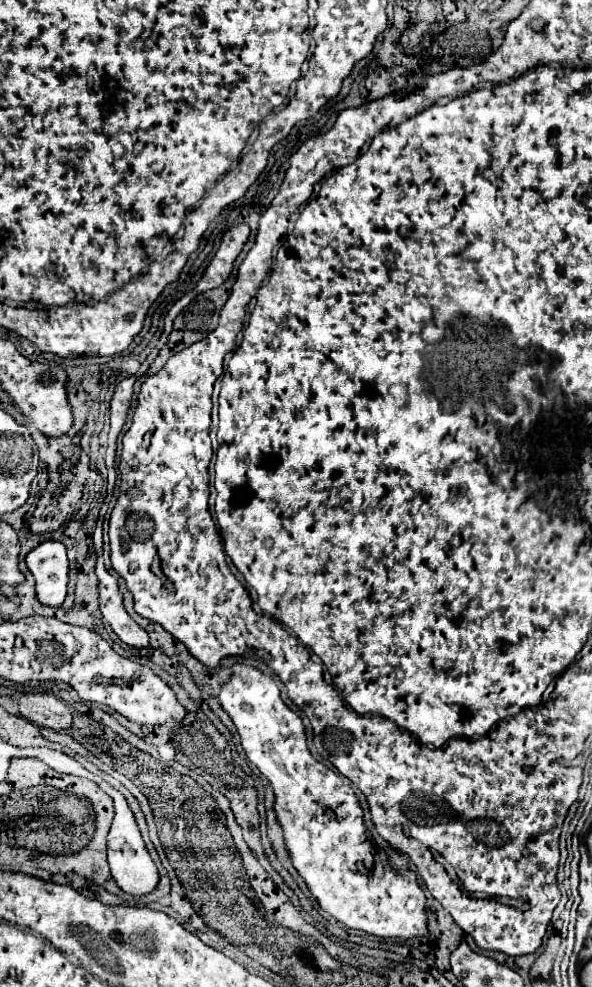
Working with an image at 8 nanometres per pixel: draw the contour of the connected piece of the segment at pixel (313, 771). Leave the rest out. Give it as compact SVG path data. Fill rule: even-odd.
M233 664L231 676L227 682L223 682L221 692L217 694L217 700L225 714L233 720L239 736L241 746L249 758L251 764L259 768L259 772L269 780L273 792L275 792L275 814L277 822L283 828L285 838L285 850L291 858L291 864L301 874L301 878L307 882L311 894L317 898L319 906L343 922L345 926L353 930L365 930L373 936L381 938L421 938L427 936L427 916L425 916L425 892L417 884L417 876L413 870L407 870L407 874L397 872L387 864L387 870L375 870L375 856L377 848L367 838L365 824L363 824L363 808L349 786L349 782L331 770L329 766L315 760L307 748L307 736L303 720L281 700L279 686L275 680L267 674L263 674L259 668L249 664Z

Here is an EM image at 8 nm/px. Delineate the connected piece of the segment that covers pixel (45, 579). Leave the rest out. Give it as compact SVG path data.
M49 540L25 556L25 564L35 578L35 592L41 604L61 606L67 594L69 560L61 542Z

